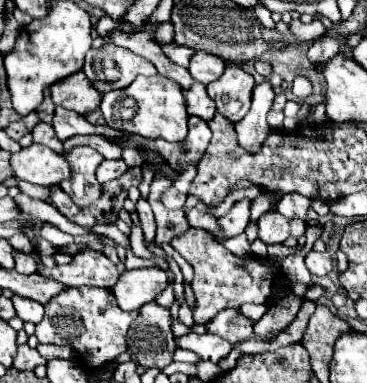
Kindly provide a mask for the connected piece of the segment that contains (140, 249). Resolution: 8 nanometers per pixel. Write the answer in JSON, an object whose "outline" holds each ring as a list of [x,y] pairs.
{"outline":[[[133,224],[129,240],[134,254],[143,258],[154,258],[154,254],[146,247],[144,238],[141,227]]]}

